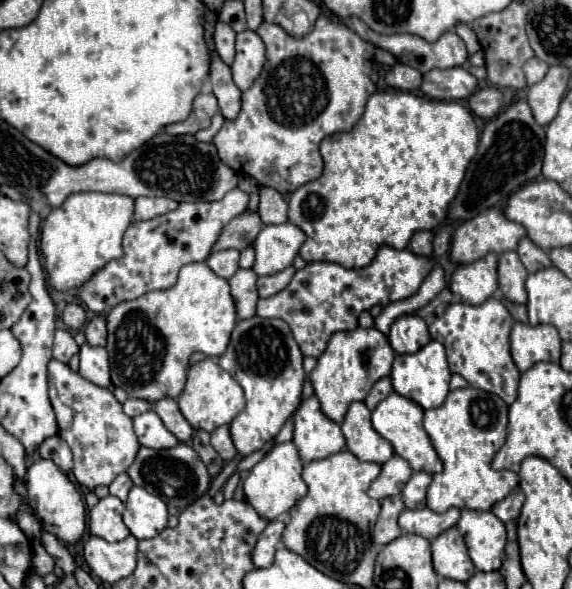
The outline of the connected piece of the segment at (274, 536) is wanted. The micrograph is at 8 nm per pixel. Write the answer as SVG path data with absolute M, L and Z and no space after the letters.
M270 522L264 532L258 536L258 542L252 550L252 562L256 568L268 568L274 562L276 544L280 544L280 534L284 530L284 522Z

